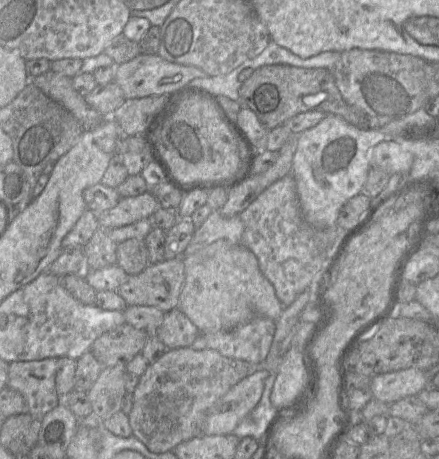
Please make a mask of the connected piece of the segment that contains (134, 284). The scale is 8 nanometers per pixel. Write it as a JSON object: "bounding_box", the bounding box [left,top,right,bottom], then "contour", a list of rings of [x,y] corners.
{"bounding_box":[116,258,184,313],"contour":[[[174,258],[156,264],[149,264],[139,274],[129,276],[127,281],[118,287],[116,292],[127,306],[151,306],[166,313],[178,307],[184,282],[183,258]]]}

